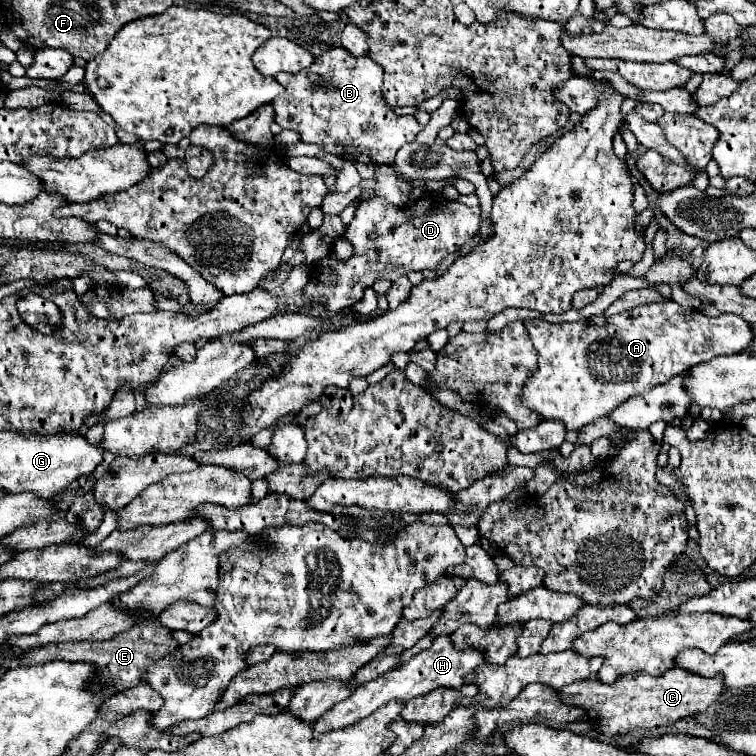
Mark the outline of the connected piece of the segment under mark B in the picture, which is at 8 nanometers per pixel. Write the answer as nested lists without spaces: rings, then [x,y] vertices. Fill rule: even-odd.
[[[343,46],[331,48],[325,54],[317,56],[313,66],[297,74],[277,74],[277,82],[285,88],[275,100],[275,122],[281,128],[297,130],[303,142],[319,144],[327,152],[355,162],[373,162],[373,164],[393,164],[397,150],[405,142],[413,142],[415,136],[423,130],[417,118],[397,116],[393,110],[385,108],[381,98],[383,70],[369,56],[353,58]],[[307,72],[315,72],[321,78],[329,80],[311,84]]]

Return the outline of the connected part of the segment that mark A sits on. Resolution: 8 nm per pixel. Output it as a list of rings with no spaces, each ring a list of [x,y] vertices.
[[[677,302],[643,304],[629,312],[615,316],[591,316],[571,324],[549,324],[545,320],[525,320],[533,346],[539,352],[537,372],[523,386],[523,402],[535,410],[543,420],[563,420],[567,430],[587,426],[589,422],[609,416],[621,402],[637,392],[651,390],[657,384],[667,382],[675,374],[689,370],[689,366],[707,362],[715,356],[737,354],[753,340],[749,322],[737,314],[721,314],[707,318],[699,310],[683,308]]]

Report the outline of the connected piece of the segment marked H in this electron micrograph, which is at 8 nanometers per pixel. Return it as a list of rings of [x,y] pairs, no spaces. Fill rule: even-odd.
[[[451,634],[435,638],[427,650],[421,650],[419,654],[415,654],[407,664],[391,668],[381,678],[375,678],[375,680],[367,682],[365,686],[359,686],[347,700],[335,704],[329,712],[325,712],[321,718],[315,720],[315,730],[317,730],[317,734],[321,734],[321,732],[329,732],[329,730],[337,730],[337,728],[355,724],[361,718],[373,714],[377,708],[381,708],[391,698],[407,702],[419,694],[431,692],[437,686],[461,688],[465,684],[467,672],[481,666],[483,660],[485,658],[481,658],[481,654],[477,654],[477,650],[457,650],[457,646],[453,646]]]

